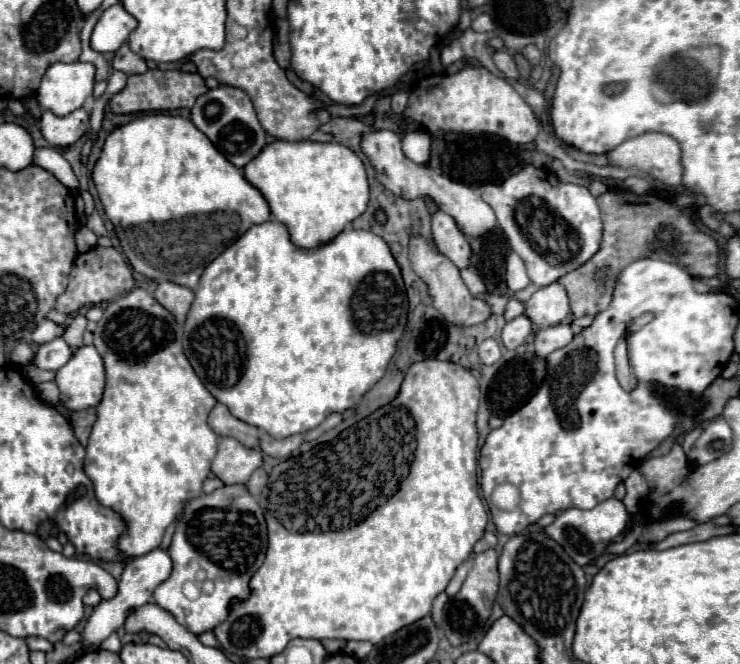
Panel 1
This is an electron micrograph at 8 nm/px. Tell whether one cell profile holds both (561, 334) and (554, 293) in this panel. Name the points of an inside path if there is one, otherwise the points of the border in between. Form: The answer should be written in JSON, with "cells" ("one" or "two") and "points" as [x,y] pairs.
{"cells":"two","points":[[537,329],[550,328],[551,326],[562,324],[563,322],[569,322]]}

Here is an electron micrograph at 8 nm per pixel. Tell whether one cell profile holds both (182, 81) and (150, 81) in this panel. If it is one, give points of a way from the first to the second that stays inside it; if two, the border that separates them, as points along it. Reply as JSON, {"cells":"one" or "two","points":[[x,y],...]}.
{"cells":"one","points":[[164,92]]}

